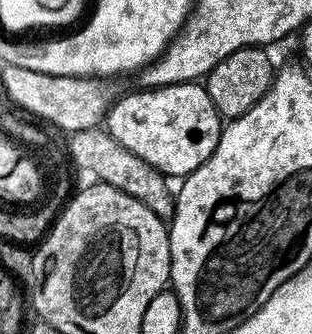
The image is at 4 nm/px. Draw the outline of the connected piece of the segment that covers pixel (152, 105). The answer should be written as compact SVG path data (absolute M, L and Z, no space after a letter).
M198 81L178 82L172 86L158 88L139 88L136 94L127 94L116 97L105 119L105 129L111 134L113 140L123 145L133 155L157 169L164 176L179 174L186 176L192 174L217 148L219 131L221 129L221 117L214 106L213 100L207 94L207 89Z

